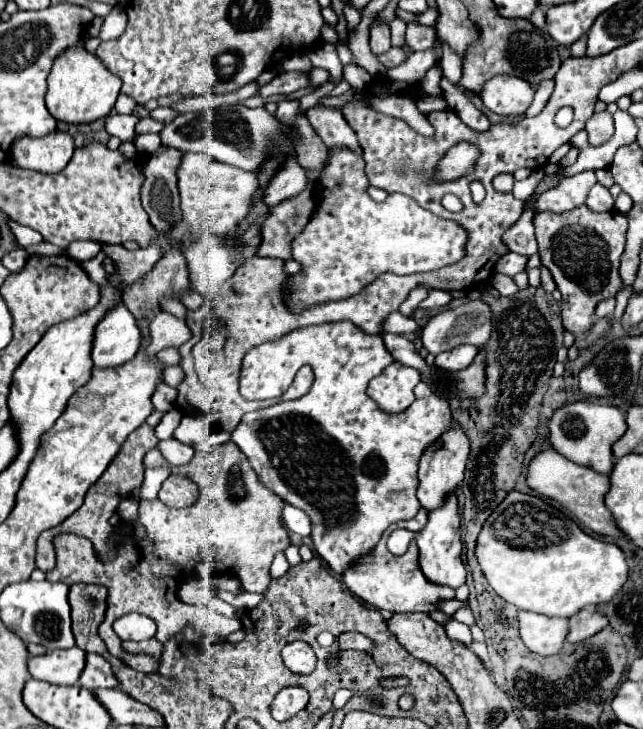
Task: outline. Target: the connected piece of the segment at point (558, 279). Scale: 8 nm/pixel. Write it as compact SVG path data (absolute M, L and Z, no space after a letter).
M579 206L579 208L563 212L563 214L551 214L551 212L537 214L533 218L533 222L535 222L537 242L539 242L541 264L551 270L553 280L555 280L559 292L563 294L563 302L561 302L563 326L565 326L565 330L571 330L575 336L581 336L593 324L591 314L593 314L597 302L603 298L611 298L619 292L619 272L617 270L619 270L619 258L625 248L627 216L617 210L609 210L609 212L599 214L599 212L589 210L587 206Z

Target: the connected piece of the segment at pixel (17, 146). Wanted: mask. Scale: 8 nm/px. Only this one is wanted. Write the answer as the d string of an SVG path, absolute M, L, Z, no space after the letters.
M55 130L41 138L17 138L11 146L11 162L19 168L39 172L59 172L71 160L75 150L69 132Z

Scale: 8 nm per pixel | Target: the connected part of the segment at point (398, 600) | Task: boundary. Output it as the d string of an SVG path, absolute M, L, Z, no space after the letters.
M389 532L383 534L377 548L361 562L357 562L353 568L349 568L343 574L345 586L363 602L371 604L377 610L387 612L425 612L431 614L437 608L439 600L451 600L455 598L455 590L447 590L443 586L431 586L427 578L423 578L423 572L419 570L417 562L417 544L411 542L409 550L403 556L395 556L387 550L385 540L389 538Z

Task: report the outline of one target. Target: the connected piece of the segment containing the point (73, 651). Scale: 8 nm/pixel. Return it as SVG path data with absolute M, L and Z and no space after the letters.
M75 646L69 650L53 650L41 656L31 656L27 666L29 666L29 674L35 680L45 680L59 686L71 686L77 684L83 672L85 666L83 658L85 652Z

